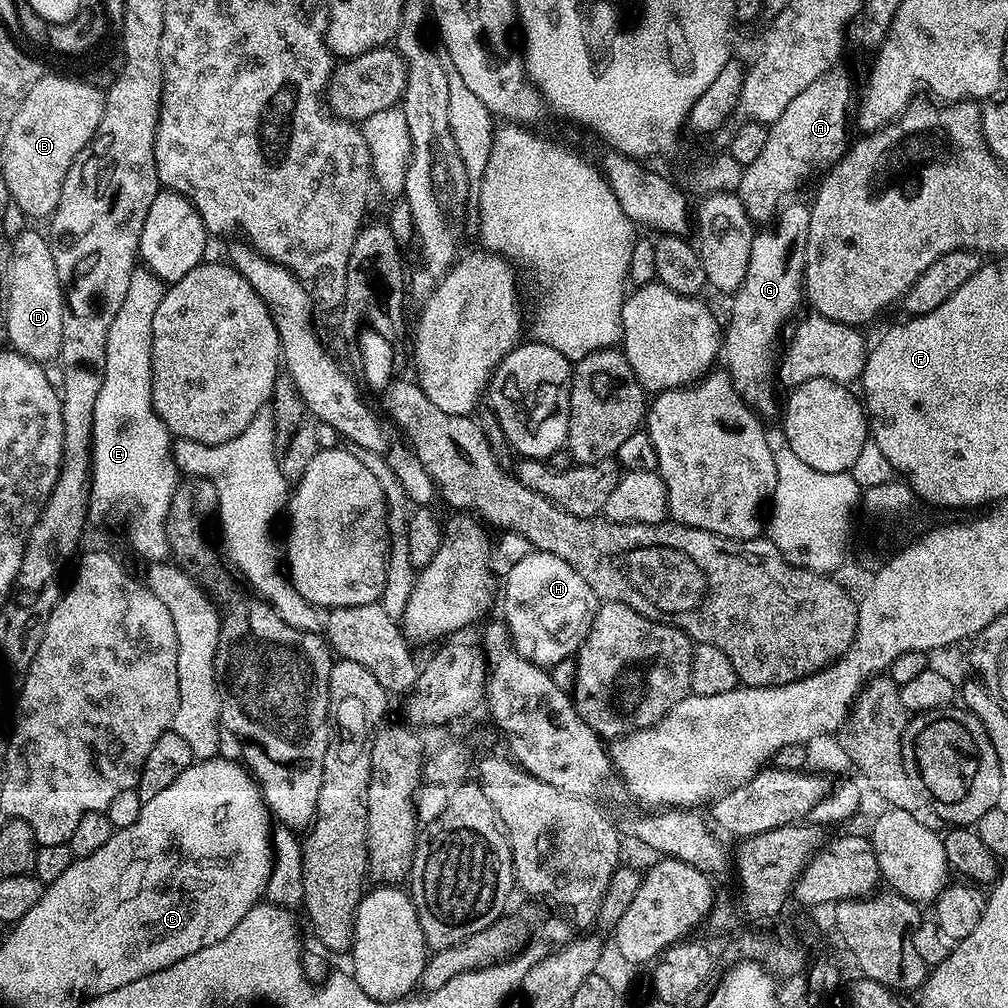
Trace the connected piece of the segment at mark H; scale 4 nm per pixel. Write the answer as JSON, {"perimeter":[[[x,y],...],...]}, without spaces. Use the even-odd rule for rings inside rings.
{"perimeter":[[[532,550],[505,576],[500,603],[512,644],[528,661],[551,668],[573,657],[589,633],[600,599],[582,574],[562,558],[545,551]]]}

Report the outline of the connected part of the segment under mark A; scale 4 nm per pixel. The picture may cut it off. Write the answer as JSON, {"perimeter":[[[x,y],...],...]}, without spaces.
{"perimeter":[[[833,70],[827,72],[818,82],[810,82],[786,110],[782,110],[782,118],[778,118],[773,124],[767,125],[766,146],[762,146],[762,152],[754,158],[754,162],[743,165],[740,176],[740,188],[738,195],[745,207],[745,212],[753,222],[768,222],[775,217],[778,209],[789,199],[788,196],[816,167],[820,170],[827,169],[836,163],[850,147],[848,140],[848,124],[850,128],[850,113],[854,108],[854,96],[852,100],[852,80],[844,72]]]}

